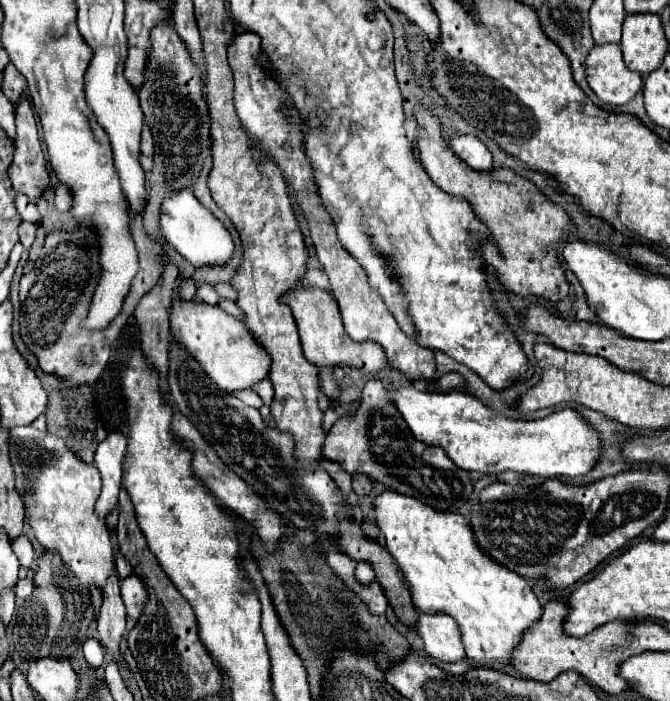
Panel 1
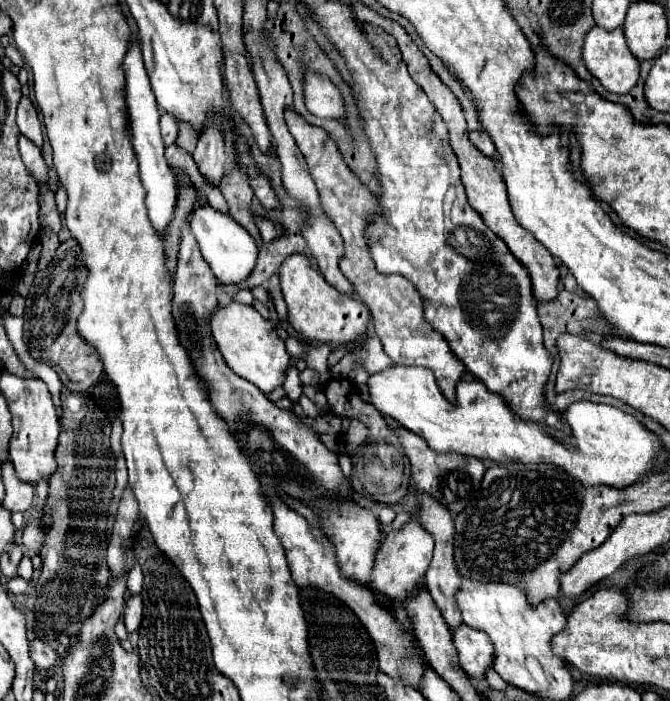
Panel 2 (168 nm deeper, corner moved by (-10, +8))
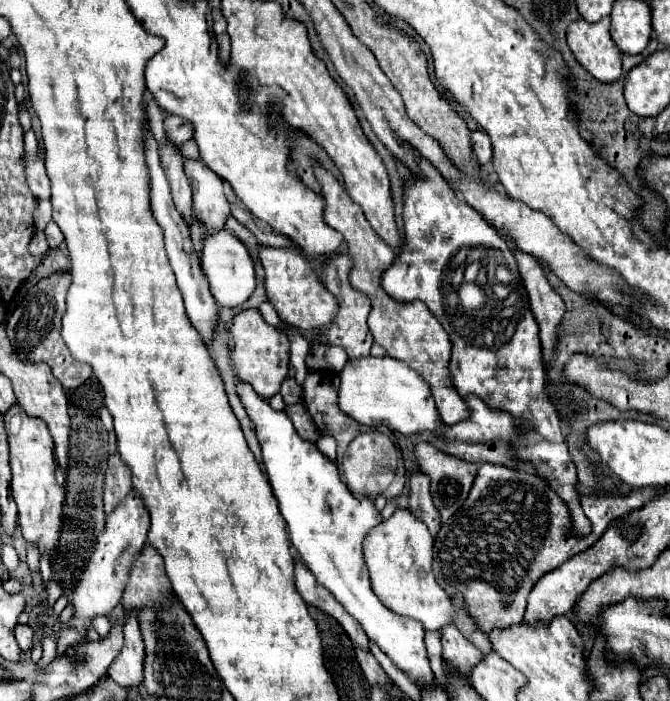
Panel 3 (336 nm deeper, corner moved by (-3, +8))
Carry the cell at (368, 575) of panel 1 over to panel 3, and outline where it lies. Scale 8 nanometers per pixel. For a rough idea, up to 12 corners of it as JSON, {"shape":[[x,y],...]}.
{"shape":[[397,509],[365,539],[375,595],[427,631],[492,645],[437,585],[433,537]]}

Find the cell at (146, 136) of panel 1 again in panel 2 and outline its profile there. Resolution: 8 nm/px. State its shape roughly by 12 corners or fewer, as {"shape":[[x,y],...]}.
{"shape":[[168,113],[160,117],[164,145],[178,137],[178,121]]}

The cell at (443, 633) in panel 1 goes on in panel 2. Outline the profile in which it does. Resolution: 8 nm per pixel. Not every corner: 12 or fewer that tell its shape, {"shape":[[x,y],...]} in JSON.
{"shape":[[452,629],[462,669],[486,679],[494,645],[486,633]]}

